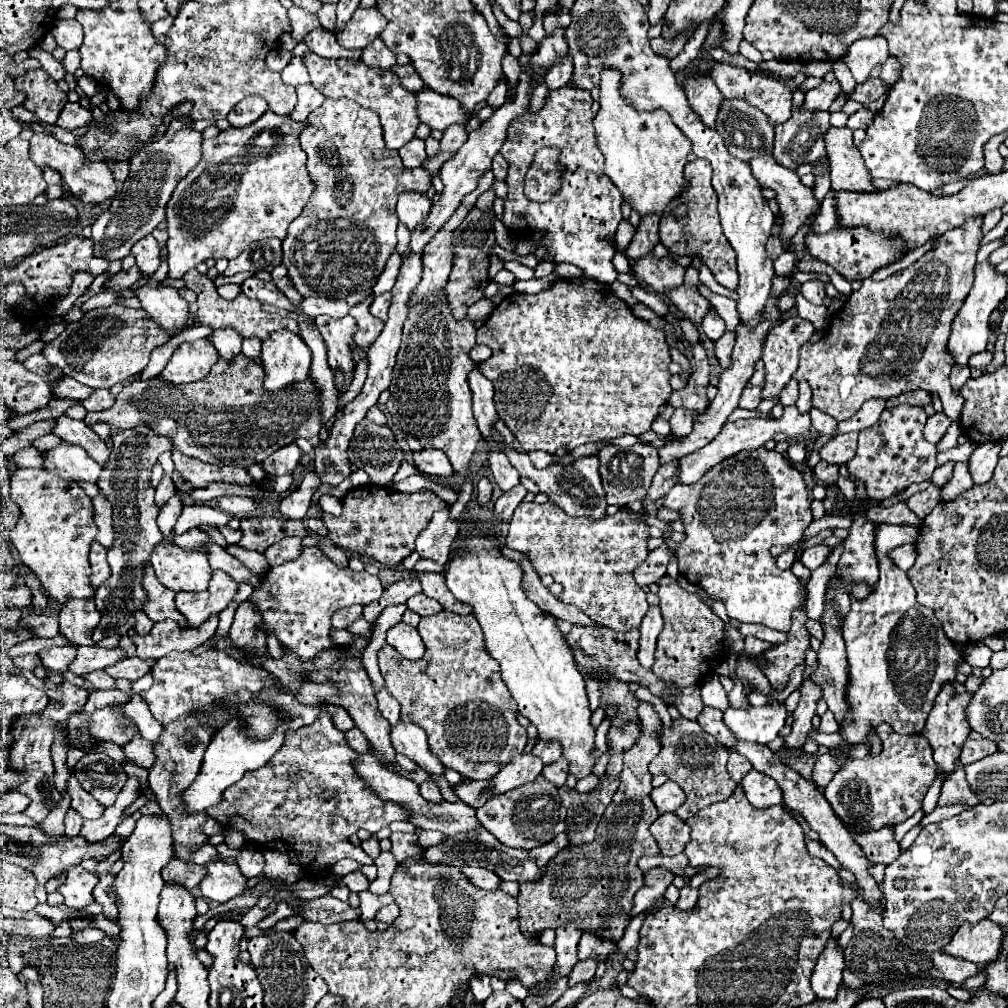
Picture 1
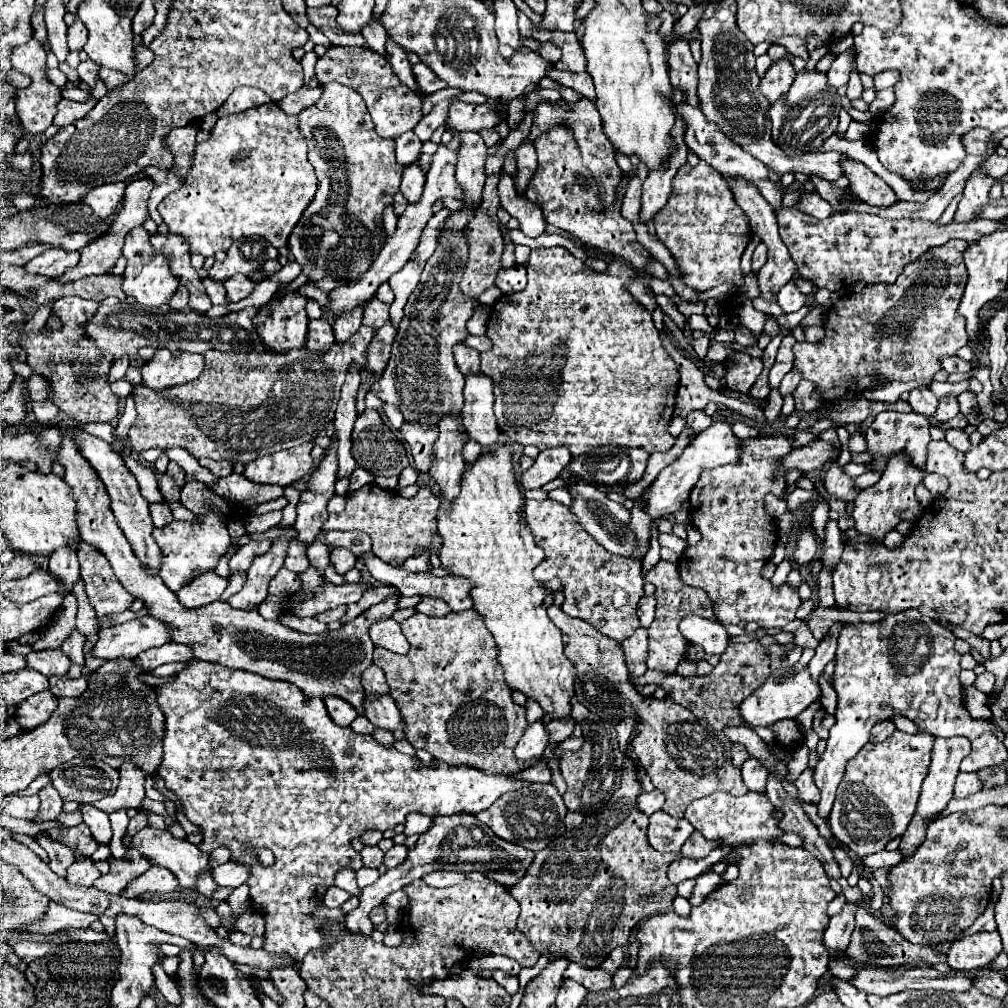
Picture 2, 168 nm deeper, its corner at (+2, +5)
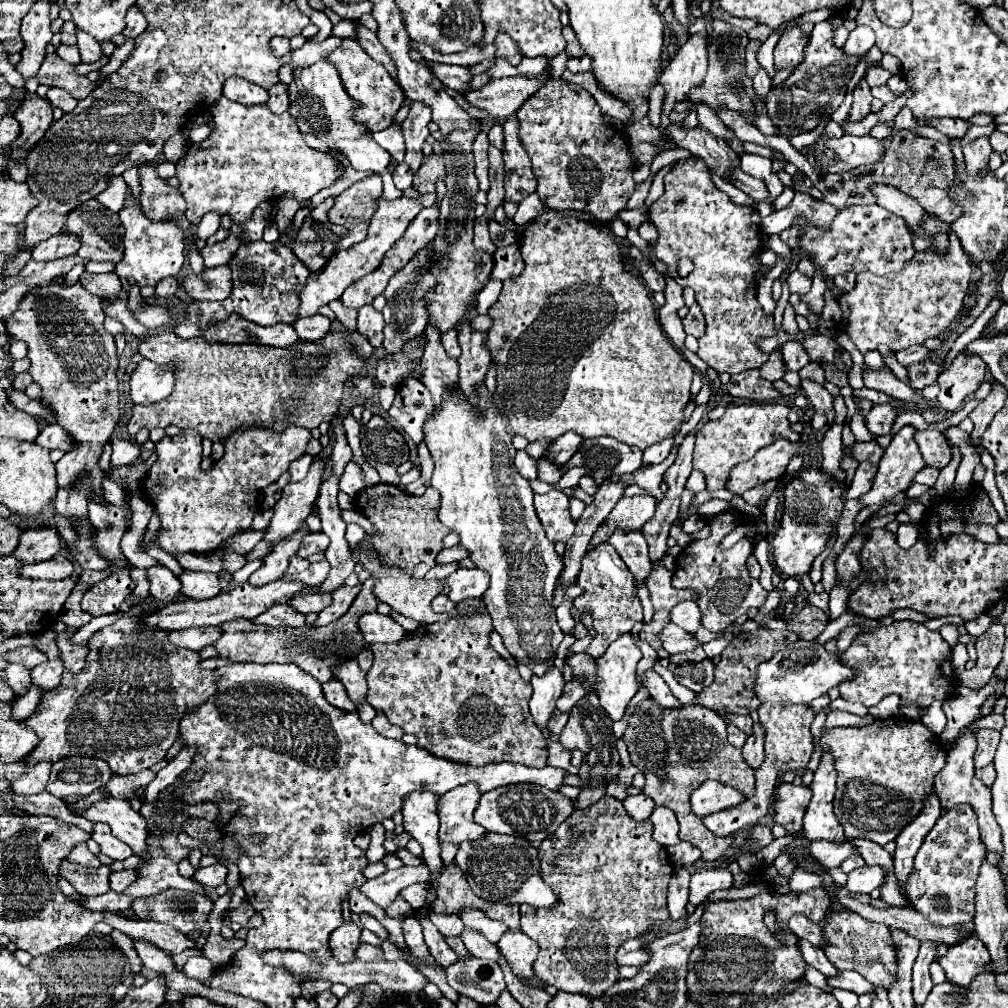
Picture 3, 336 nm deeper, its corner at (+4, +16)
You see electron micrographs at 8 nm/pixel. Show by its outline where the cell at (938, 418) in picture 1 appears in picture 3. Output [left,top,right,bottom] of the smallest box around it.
[936,348,986,412]

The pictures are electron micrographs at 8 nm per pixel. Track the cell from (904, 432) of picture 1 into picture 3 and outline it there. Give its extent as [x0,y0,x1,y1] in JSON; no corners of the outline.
[864,404,898,436]

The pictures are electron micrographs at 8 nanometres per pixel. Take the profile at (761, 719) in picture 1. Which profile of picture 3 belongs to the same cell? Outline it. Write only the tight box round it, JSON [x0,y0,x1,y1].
[756,640,856,704]

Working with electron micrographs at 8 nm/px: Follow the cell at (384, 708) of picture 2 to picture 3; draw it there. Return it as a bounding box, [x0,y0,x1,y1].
[338,658,366,702]

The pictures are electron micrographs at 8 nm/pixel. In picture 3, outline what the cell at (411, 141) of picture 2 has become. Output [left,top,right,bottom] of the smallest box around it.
[372,124,404,164]

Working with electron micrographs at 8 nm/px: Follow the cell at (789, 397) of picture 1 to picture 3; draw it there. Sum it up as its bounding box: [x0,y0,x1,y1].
[782,340,810,370]

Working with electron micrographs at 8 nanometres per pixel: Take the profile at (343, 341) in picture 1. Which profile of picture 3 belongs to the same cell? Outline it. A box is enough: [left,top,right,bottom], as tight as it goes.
[294,314,330,342]

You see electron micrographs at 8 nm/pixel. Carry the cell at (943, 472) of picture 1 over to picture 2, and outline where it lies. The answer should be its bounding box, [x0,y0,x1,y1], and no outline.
[924,473,948,497]

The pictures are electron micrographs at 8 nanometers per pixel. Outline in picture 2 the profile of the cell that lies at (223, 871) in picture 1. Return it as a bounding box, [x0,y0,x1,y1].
[132,827,212,891]

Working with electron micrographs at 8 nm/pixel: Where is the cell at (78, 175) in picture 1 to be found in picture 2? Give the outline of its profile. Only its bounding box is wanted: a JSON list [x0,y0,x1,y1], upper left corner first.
[84,183,126,217]

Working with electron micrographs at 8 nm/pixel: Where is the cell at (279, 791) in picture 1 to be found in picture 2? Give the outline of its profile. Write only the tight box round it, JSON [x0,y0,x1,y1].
[156,659,524,961]

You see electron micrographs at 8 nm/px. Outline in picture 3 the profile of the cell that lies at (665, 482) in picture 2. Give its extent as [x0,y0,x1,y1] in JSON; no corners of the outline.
[590,494,656,548]

